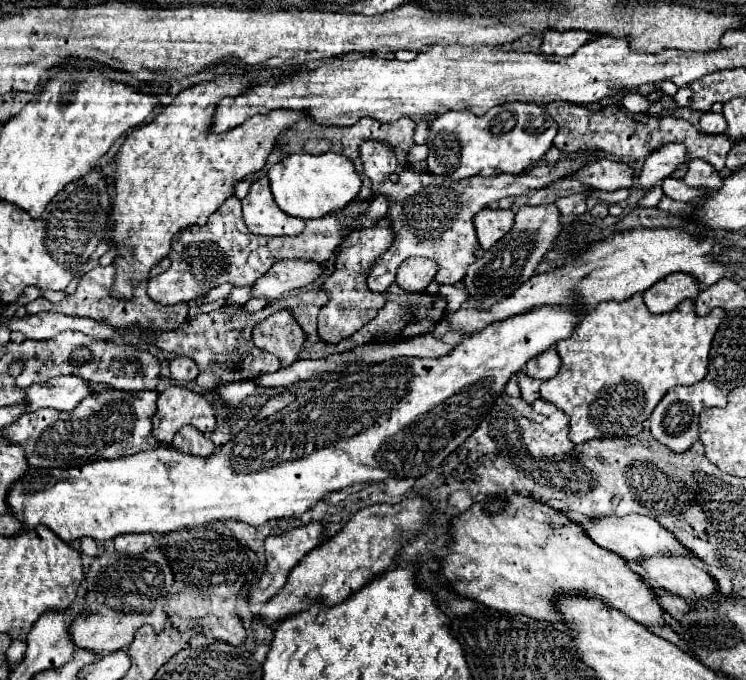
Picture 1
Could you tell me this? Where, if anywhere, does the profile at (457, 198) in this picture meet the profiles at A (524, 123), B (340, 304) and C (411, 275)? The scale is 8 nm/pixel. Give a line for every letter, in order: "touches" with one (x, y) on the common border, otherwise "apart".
A: touches (480, 175)
B: touches (377, 260)
C: touches (419, 257)

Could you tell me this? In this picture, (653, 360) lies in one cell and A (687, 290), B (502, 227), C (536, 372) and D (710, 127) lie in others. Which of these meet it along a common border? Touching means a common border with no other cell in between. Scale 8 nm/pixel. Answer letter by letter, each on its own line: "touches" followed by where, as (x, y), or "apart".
A: touches (663, 312)
B: apart
C: touches (560, 365)
D: apart

